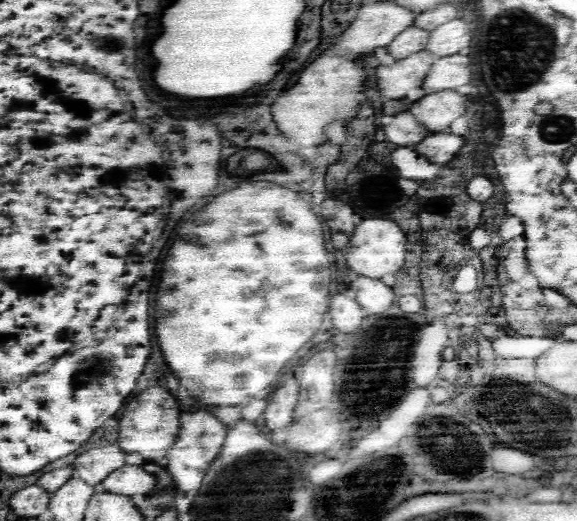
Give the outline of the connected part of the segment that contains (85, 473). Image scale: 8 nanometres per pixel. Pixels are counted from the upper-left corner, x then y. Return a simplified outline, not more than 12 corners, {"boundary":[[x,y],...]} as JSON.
{"boundary":[[116,445],[84,451],[74,461],[74,475],[92,487],[124,467]]}

